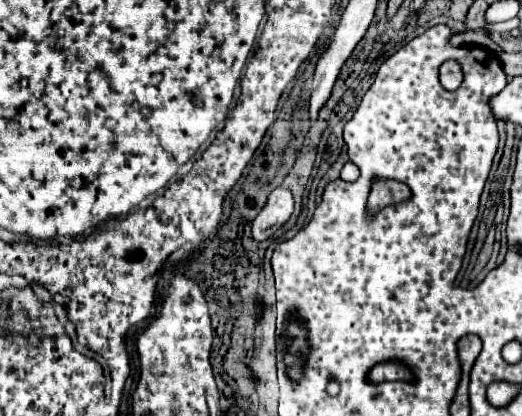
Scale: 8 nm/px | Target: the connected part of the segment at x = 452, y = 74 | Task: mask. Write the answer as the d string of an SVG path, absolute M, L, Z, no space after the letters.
M445 61L441 65L441 85L445 89L457 89L463 81L461 67L457 67L457 61Z

